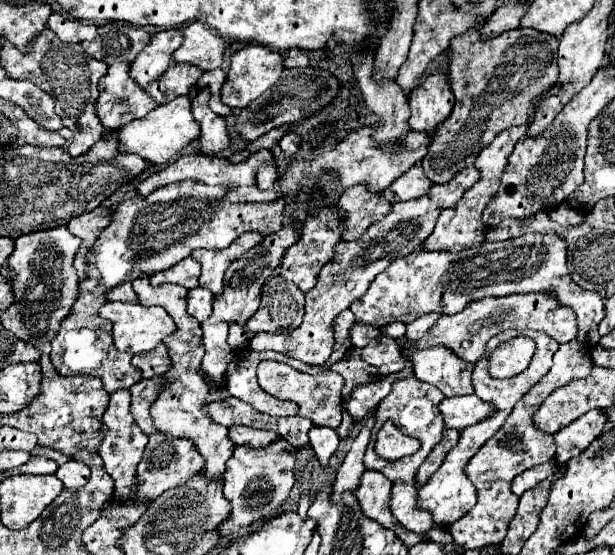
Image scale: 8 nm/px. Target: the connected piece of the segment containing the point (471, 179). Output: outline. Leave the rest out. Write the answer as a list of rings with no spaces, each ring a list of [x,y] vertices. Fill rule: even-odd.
[[[466,167],[458,171],[458,175],[452,181],[444,185],[434,185],[428,195],[412,199],[412,201],[404,201],[404,203],[394,203],[392,211],[382,221],[376,221],[374,225],[370,225],[370,229],[366,229],[366,233],[360,239],[352,243],[338,243],[334,247],[334,259],[322,267],[316,285],[310,291],[306,291],[306,315],[304,315],[302,325],[286,335],[258,333],[250,339],[248,349],[250,351],[272,349],[282,355],[310,363],[310,365],[326,363],[332,353],[332,345],[334,345],[334,319],[338,317],[338,313],[348,309],[352,301],[360,299],[370,287],[372,279],[378,273],[382,273],[390,265],[390,261],[398,257],[406,257],[422,249],[424,239],[432,233],[436,225],[440,209],[454,207],[460,201],[460,197],[478,179],[480,175],[476,167]]]

